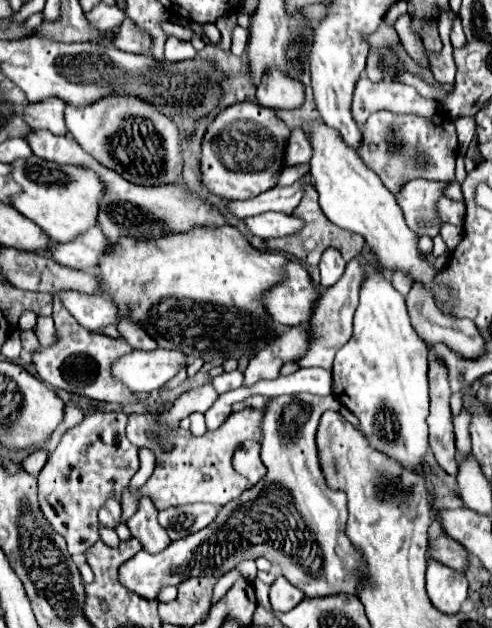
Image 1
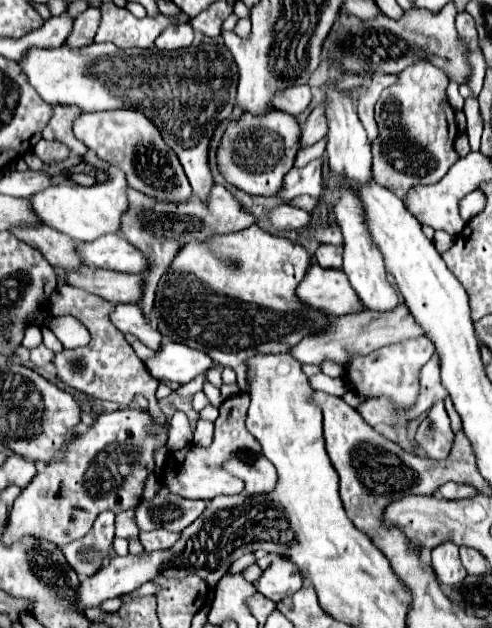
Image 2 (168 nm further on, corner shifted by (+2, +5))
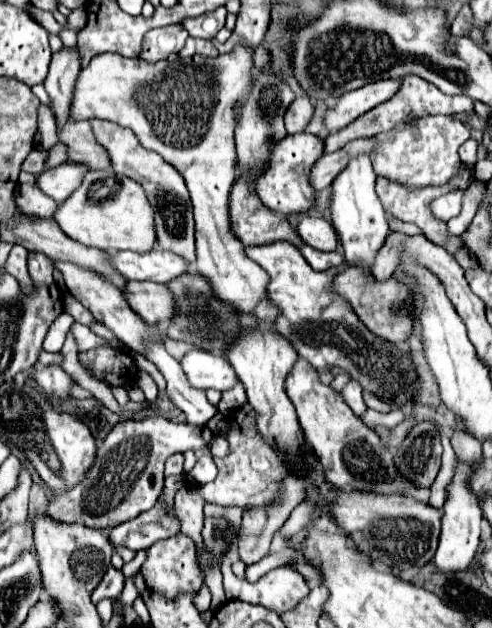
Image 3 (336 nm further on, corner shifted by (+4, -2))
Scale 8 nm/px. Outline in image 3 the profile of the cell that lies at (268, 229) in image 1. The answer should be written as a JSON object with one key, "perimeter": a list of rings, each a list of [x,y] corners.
{"perimeter":[[[302,215],[298,225],[296,225],[296,233],[300,235],[300,239],[320,251],[334,251],[338,245],[336,239],[336,231],[334,227],[320,219],[320,217],[310,217],[310,215]]]}

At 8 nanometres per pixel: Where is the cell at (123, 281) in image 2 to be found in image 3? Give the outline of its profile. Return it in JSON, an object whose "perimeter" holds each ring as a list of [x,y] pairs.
{"perimeter":[[[128,281],[122,293],[126,303],[150,325],[158,323],[160,319],[170,319],[174,313],[174,299],[166,285]]]}

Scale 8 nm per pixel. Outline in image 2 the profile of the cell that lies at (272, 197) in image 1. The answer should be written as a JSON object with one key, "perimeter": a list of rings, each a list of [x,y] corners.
{"perimeter":[[[316,158],[308,162],[304,168],[292,168],[284,178],[284,188],[278,194],[278,198],[292,200],[302,194],[320,198],[322,196],[322,166],[324,166],[324,158]]]}

